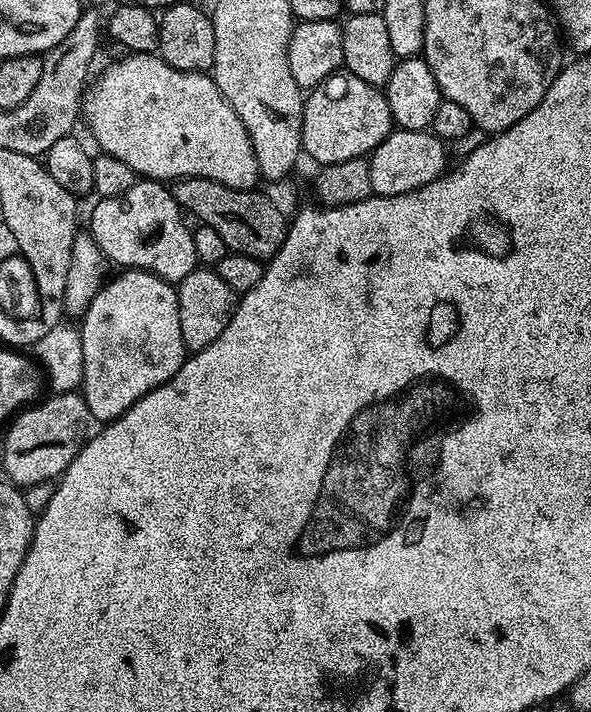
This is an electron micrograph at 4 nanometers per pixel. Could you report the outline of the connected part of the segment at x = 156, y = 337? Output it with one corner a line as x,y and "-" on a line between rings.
124,270
109,279
94,294
94,302
85,310
78,327
82,338
82,366
84,382
82,395
93,421
116,420
134,402
138,402
150,390
162,386
184,365
186,349
182,338
182,322
178,318
176,288
161,276
152,272

